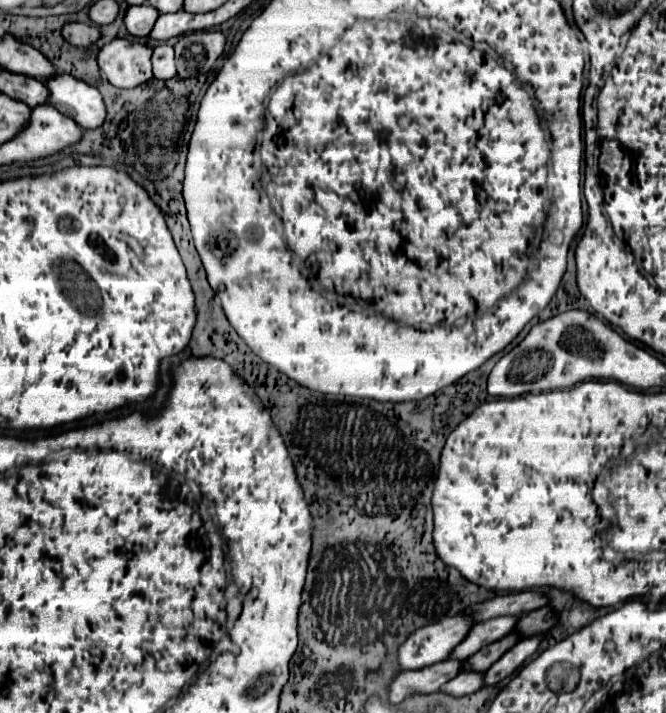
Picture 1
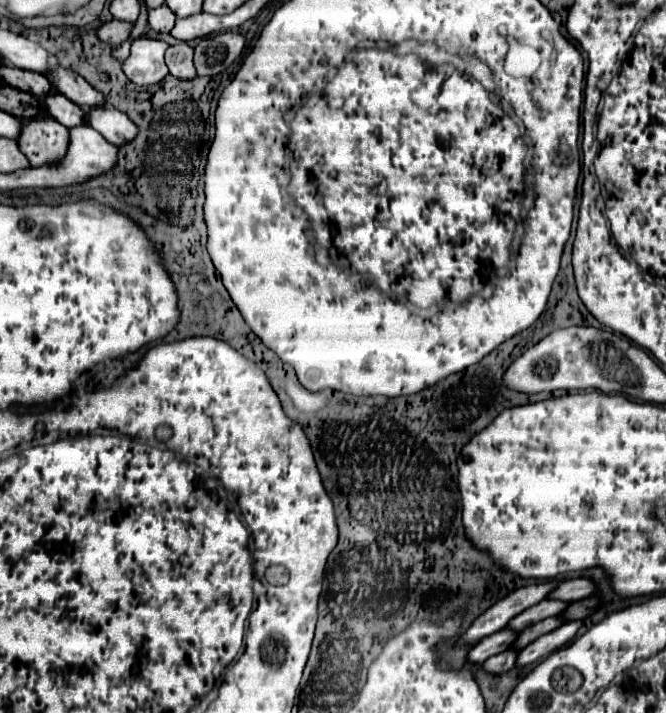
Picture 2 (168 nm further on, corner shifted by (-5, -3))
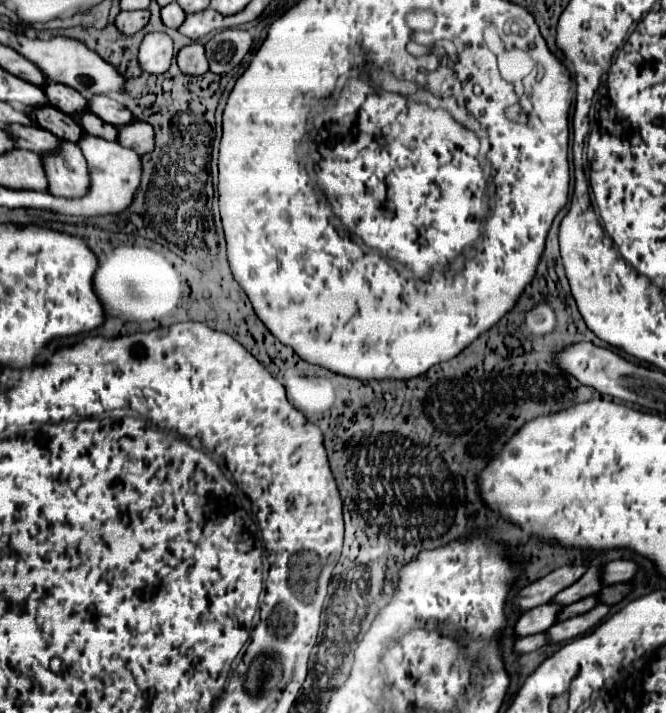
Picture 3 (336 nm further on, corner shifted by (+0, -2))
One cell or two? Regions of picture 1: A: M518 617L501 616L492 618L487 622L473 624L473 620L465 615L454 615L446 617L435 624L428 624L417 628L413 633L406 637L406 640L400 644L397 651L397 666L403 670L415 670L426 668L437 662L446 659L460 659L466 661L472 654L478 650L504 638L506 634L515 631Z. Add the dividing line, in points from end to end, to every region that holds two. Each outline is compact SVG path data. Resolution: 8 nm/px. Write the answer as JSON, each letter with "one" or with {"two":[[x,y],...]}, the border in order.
{"A":{"two":[[473,624],[465,636],[449,652],[448,658]]}}

